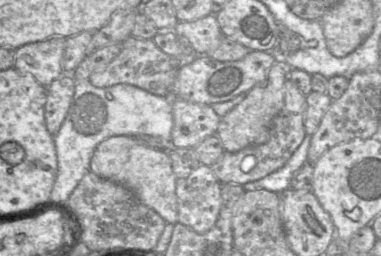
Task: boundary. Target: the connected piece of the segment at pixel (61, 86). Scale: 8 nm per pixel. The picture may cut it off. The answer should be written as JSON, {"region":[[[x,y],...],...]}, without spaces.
{"region":[[[64,73],[46,87],[45,123],[53,137],[66,118],[75,92],[75,82],[72,73]]]}

